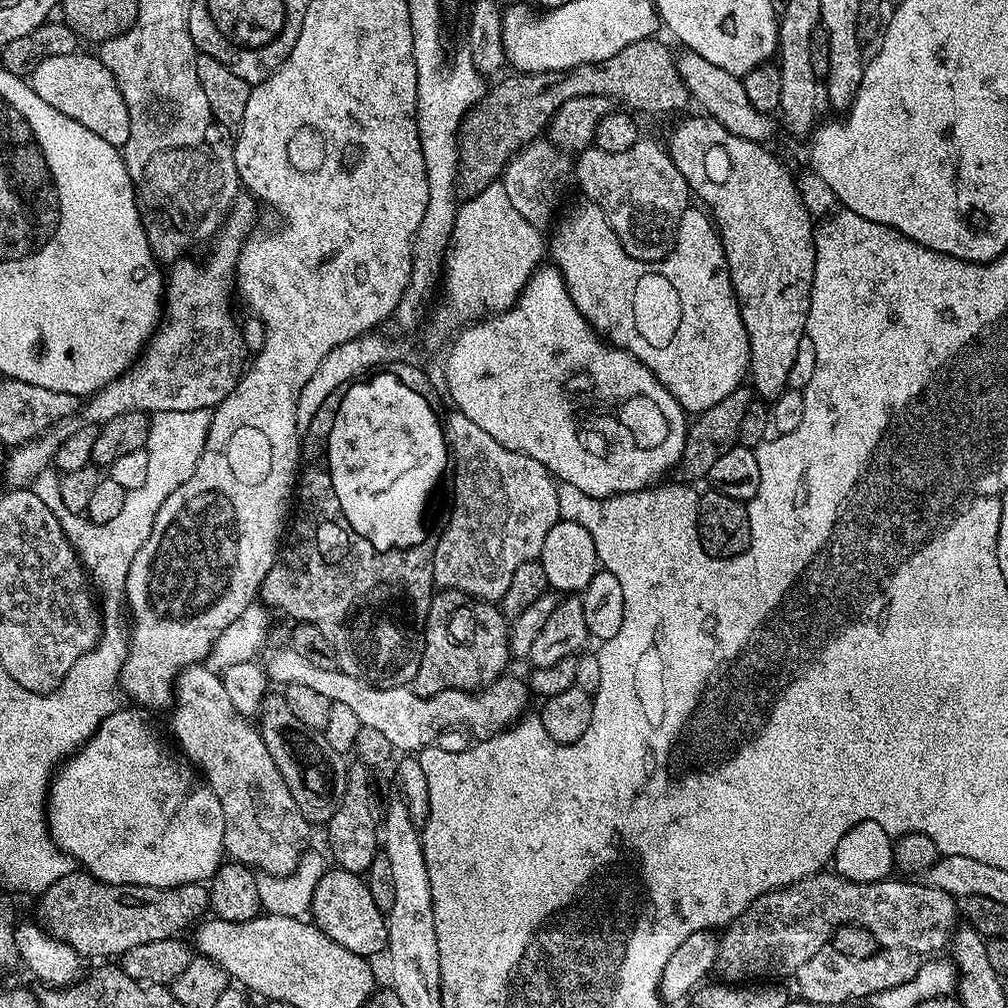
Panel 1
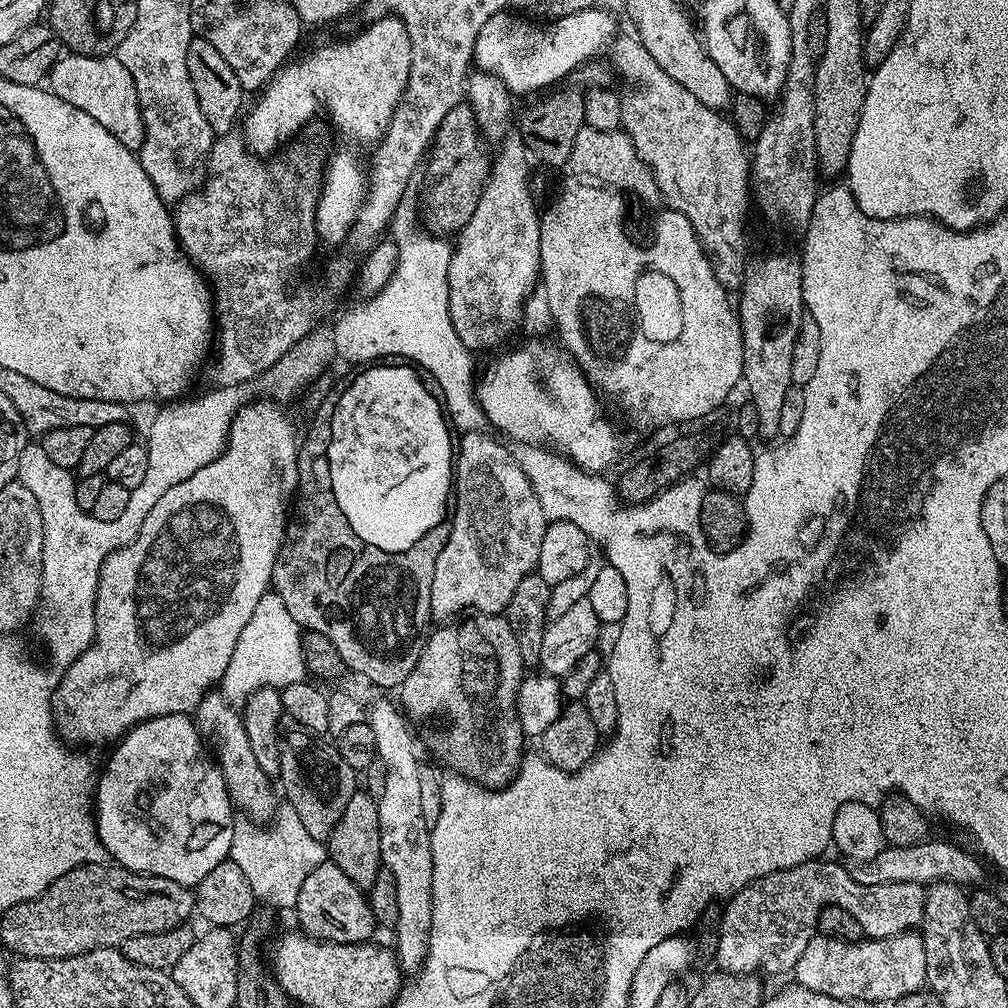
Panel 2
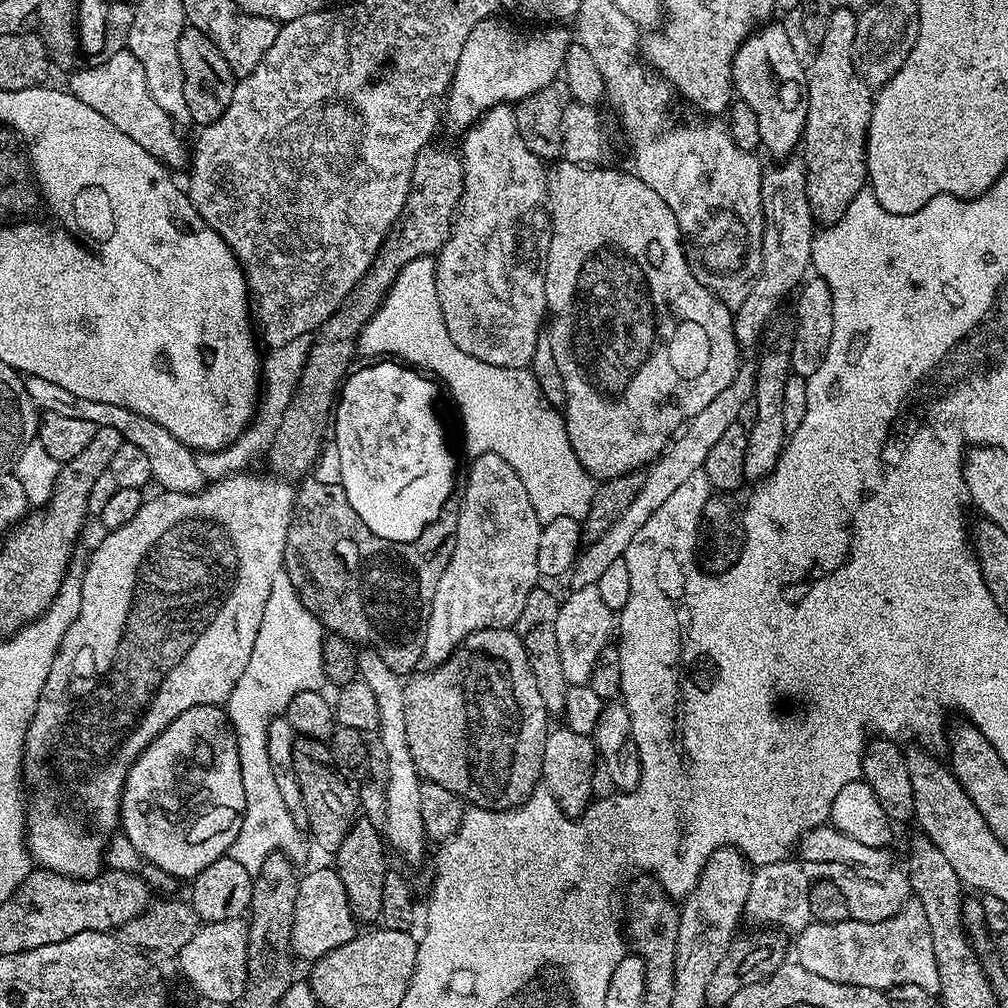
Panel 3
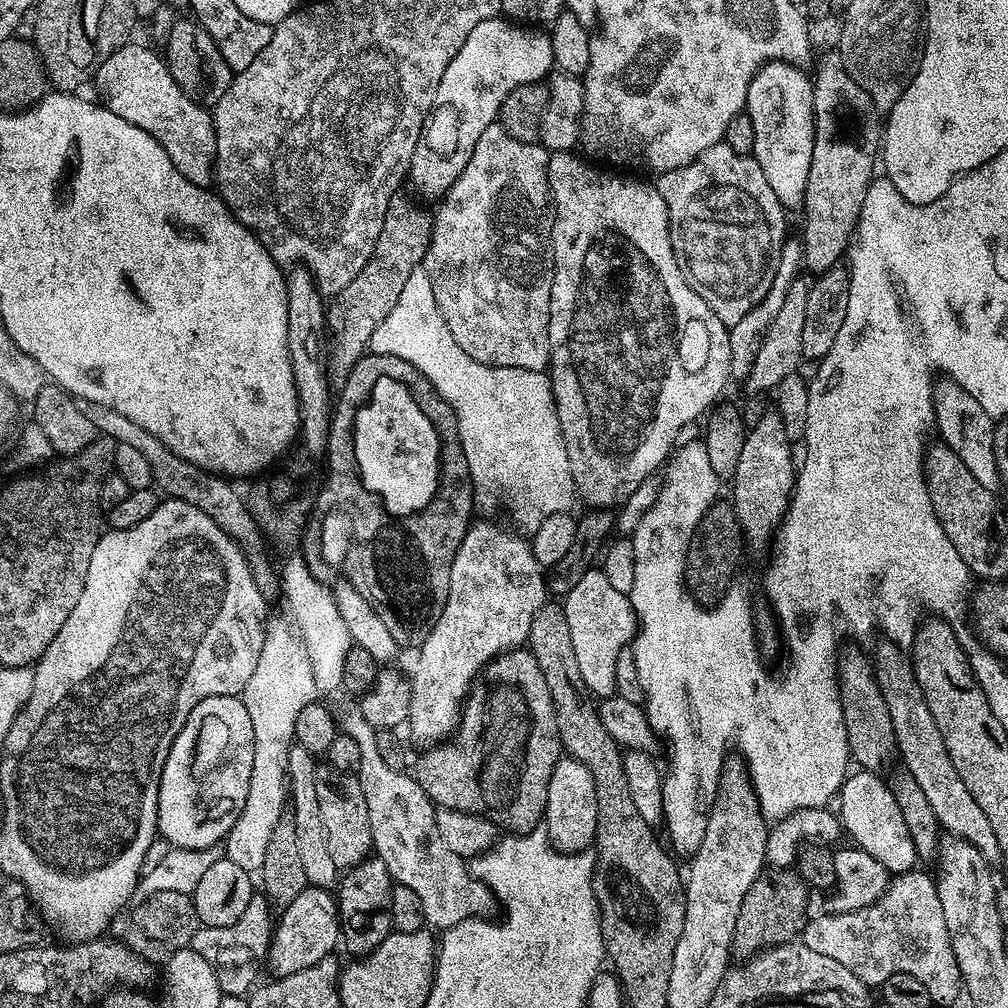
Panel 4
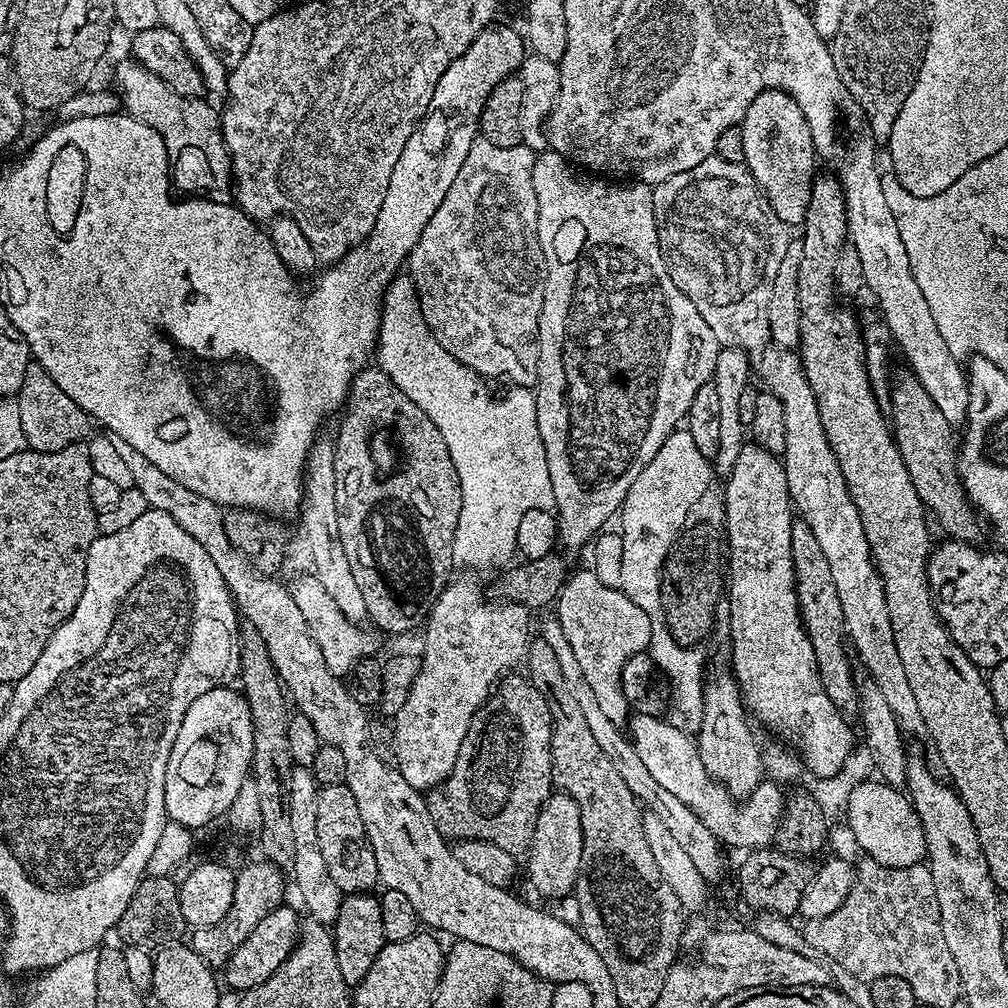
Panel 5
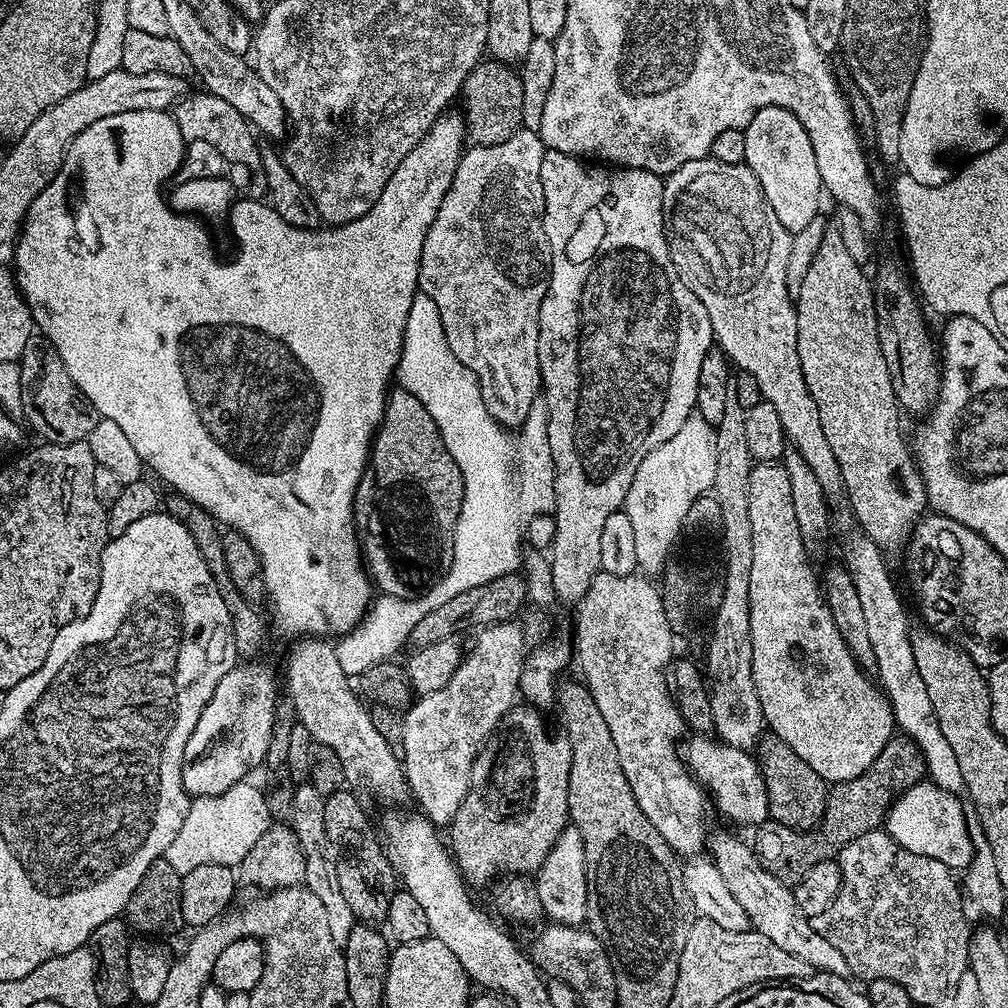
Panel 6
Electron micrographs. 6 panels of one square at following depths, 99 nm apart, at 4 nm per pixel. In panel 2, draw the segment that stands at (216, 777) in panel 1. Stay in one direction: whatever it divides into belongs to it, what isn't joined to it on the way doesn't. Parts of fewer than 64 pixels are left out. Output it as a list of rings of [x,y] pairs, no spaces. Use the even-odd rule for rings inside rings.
[[[213,690],[194,709],[194,719],[200,735],[204,737],[216,763],[220,765],[233,809],[240,811],[241,808],[248,815],[245,817],[254,825],[267,825],[277,815],[278,792],[273,781],[262,770],[262,766],[258,766],[258,758],[254,758],[254,750],[250,750],[250,738],[246,738],[241,713],[229,704],[219,691]]]

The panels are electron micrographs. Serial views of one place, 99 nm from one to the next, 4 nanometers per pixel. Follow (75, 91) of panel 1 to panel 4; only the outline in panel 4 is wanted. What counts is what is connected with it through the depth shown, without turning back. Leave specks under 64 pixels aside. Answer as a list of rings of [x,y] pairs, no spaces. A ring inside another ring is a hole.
[[[129,42],[114,50],[100,66],[96,68],[94,85],[99,103],[108,108],[118,118],[124,118],[134,126],[138,126],[155,138],[170,158],[170,162],[190,181],[191,184],[207,185],[214,176],[214,161],[216,159],[216,131],[212,125],[212,112],[207,107],[195,104],[174,82],[168,73],[168,65],[159,55],[156,56],[144,44]]]

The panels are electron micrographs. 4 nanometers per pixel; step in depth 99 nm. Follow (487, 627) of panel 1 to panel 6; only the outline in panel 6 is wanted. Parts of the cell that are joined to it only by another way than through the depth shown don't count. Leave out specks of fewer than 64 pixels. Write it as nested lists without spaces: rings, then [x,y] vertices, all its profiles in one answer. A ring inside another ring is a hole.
[[[514,706],[501,718],[500,727],[484,741],[480,751],[477,752],[476,761],[472,763],[472,773],[470,774],[470,782],[468,783],[466,796],[462,798],[462,804],[458,806],[458,812],[454,814],[451,825],[447,829],[447,832],[449,831],[448,836],[452,839],[452,844],[450,843],[451,855],[456,861],[456,867],[459,869],[461,877],[469,885],[488,883],[488,885],[491,885],[493,881],[503,877],[505,874],[535,874],[542,866],[542,862],[546,862],[546,858],[550,854],[554,842],[558,842],[558,838],[570,824],[568,819],[568,786],[570,766],[572,765],[572,751],[570,750],[568,741],[559,735],[556,737],[548,733],[548,728],[544,725],[543,718],[540,717],[543,715],[537,709],[531,706],[520,707]]]

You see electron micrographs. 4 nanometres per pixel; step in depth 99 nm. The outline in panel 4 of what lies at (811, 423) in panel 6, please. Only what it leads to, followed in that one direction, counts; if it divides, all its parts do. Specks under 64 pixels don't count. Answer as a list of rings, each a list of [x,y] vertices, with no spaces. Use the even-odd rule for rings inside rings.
[[[721,142],[710,146],[710,150],[686,166],[659,173],[655,186],[666,204],[670,250],[674,250],[674,262],[688,288],[710,306],[725,326],[738,322],[738,318],[748,314],[770,290],[776,273],[776,258],[786,239],[786,209],[778,202],[774,190],[770,190],[770,182],[766,182],[762,168],[754,157],[734,154],[730,146]],[[891,642],[883,643],[877,646],[876,658],[874,657],[876,682],[882,692],[882,697],[885,698],[886,707],[890,710],[896,751],[899,759],[904,759],[903,771],[909,772],[914,782],[918,782],[922,794],[926,794],[926,802],[930,804],[930,810],[934,810],[934,818],[947,835],[970,842],[984,855],[986,861],[999,861],[1000,847],[998,838],[994,838],[994,830],[990,830],[990,818],[986,818],[982,806],[978,806],[978,802],[970,798],[970,790],[966,790],[966,782],[958,778],[958,770],[954,770],[954,762],[950,762],[950,754],[946,754],[946,742],[942,742],[942,734],[938,734],[938,726],[930,715],[930,706],[926,706],[926,698],[922,698],[922,686],[918,686],[916,676],[912,673],[909,657],[905,653],[903,656],[903,649],[899,645]]]

